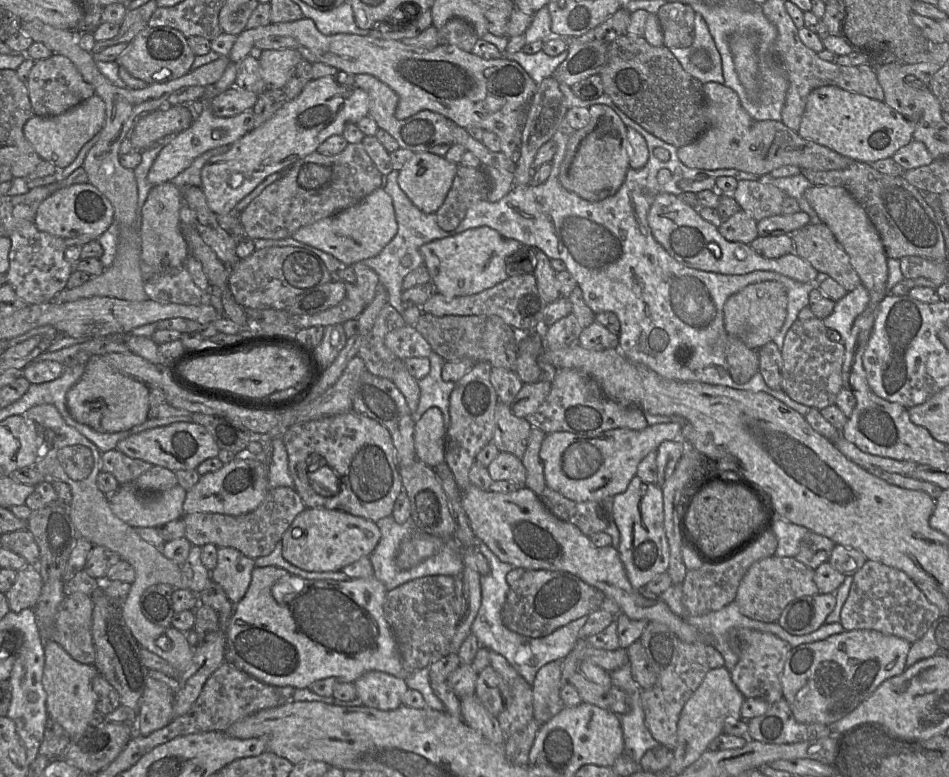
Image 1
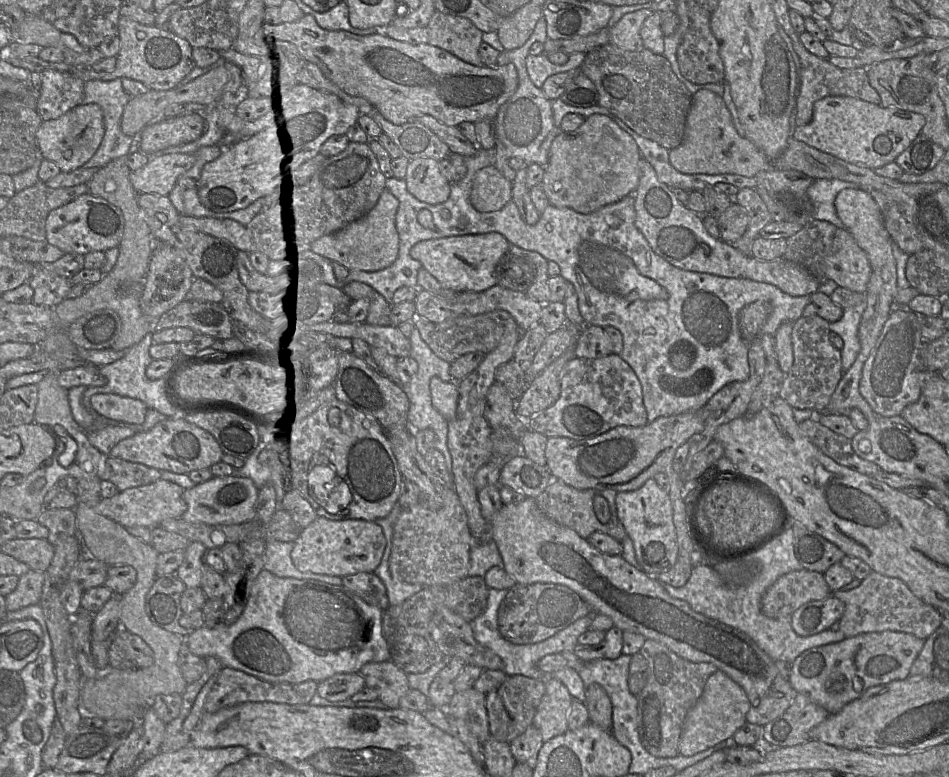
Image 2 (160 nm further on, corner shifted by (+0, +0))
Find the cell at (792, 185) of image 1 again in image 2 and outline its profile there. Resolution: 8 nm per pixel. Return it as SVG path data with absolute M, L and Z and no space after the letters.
M815 179L807 189L807 196L814 209L814 220L824 220L837 228L846 229L836 213L834 201L841 190L858 186L860 185L838 179Z

